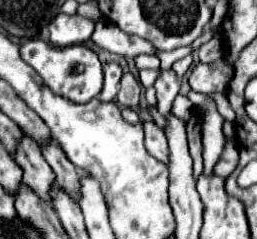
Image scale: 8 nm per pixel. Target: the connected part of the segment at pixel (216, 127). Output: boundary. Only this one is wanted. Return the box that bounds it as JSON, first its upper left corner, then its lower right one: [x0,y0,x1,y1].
[188,90,226,176]

